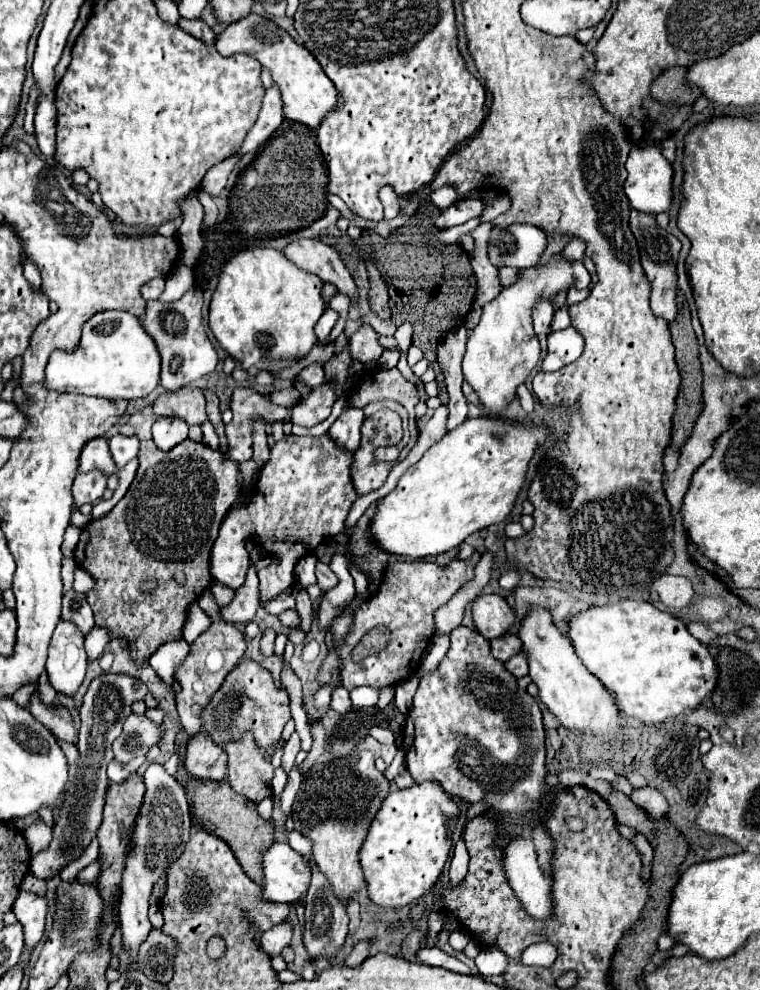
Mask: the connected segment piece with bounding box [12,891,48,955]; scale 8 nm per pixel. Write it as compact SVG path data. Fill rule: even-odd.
M20 891L18 899L14 901L12 911L18 917L18 921L22 923L24 947L28 949L28 955L30 955L34 951L34 947L38 945L38 941L42 939L42 935L44 935L46 913L48 913L46 899L38 897L36 893Z

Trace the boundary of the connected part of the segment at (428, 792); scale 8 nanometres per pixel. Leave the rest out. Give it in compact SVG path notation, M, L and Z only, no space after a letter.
M426 781L402 791L392 791L382 801L360 849L368 899L380 907L404 907L428 893L448 859L452 845L448 825L458 813L458 805L438 783Z

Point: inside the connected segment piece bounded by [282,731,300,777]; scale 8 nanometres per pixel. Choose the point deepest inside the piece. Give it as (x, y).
(292, 746)

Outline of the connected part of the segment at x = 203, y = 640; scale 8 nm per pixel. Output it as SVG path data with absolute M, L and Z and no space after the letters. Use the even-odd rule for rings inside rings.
M206 591L198 599L198 605L212 619L212 625L190 643L190 653L186 655L186 659L174 671L174 679L182 687L182 691L176 695L176 711L180 715L184 731L190 737L196 735L202 729L200 719L202 719L204 707L208 705L208 699L220 689L220 685L226 679L226 675L230 673L230 669L234 669L238 665L238 661L242 659L242 655L246 651L244 633L234 623L226 623L222 619L222 615L220 615L222 607L216 603L216 599L212 597L210 591Z

